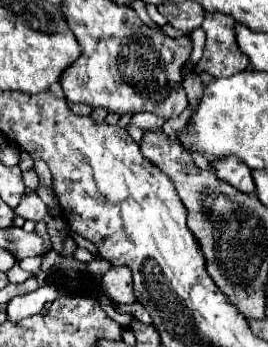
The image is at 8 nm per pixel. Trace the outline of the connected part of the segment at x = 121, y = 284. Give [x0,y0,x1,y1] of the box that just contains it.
[102,267,136,305]

